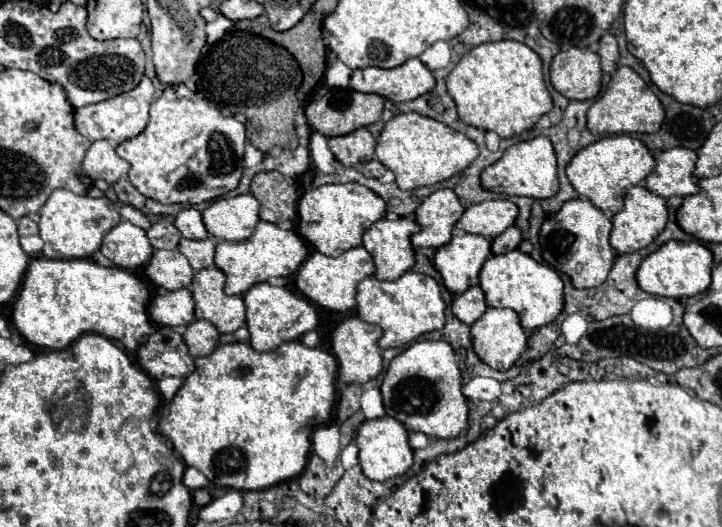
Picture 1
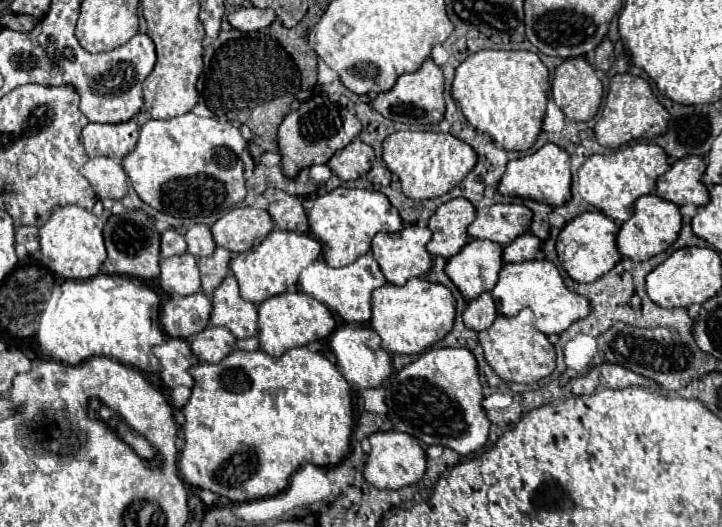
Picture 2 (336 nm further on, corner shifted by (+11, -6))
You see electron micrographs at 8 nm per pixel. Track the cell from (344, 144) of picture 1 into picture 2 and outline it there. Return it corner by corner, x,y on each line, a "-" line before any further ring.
353,139
347,147
337,151
327,161
327,165
339,179
349,181
349,179
357,179
357,177
365,175
371,169
373,161
375,161
373,149
359,139

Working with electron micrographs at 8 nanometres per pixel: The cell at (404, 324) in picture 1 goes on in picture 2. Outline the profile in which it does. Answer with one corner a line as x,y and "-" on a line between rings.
413,277
405,285
383,285
371,297
371,329
381,337
381,347
389,353
415,355
437,343
451,331
455,319
455,299
445,285
431,283
425,277

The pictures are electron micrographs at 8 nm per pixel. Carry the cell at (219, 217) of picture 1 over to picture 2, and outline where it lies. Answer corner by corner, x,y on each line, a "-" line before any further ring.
235,207
211,225
215,243
233,253
253,249
271,229
273,221
269,213
255,207

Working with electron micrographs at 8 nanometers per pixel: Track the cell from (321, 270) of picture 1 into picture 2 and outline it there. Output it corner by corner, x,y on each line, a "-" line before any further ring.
367,253
367,255
361,255
357,261
353,261
351,265
345,265
339,269
329,267
325,261
315,261
315,265
307,269
307,281
303,283
301,279
301,291
305,289
305,293
309,293
311,297
317,297
317,301
325,301
325,305
329,305
329,309
333,309
333,313
337,313
345,321
365,323
371,319
371,291
385,283
387,281
379,265
371,257
371,253

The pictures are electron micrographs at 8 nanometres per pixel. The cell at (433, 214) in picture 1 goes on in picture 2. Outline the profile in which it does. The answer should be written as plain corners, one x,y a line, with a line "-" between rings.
463,197
439,205
429,219
429,229
433,237
427,243
427,251
445,259
459,253
459,249
467,243
467,225
473,219
475,207

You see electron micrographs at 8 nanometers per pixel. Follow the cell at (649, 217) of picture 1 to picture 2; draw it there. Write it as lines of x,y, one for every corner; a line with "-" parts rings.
649,193
649,195
639,197
633,203
633,217
621,225
615,243
617,243
617,249
621,255
625,255
633,261
647,261
649,257
665,251
677,239
679,229
681,229
679,207
671,201
657,197
655,193

